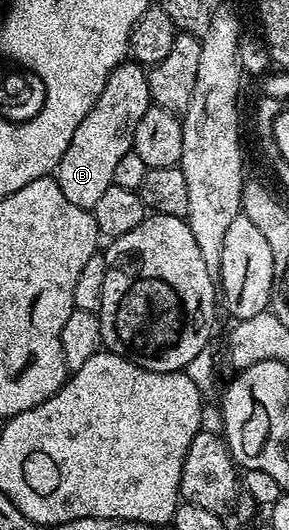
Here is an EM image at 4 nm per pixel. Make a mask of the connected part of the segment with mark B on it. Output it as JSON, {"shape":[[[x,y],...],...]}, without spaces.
{"shape":[[[133,60],[121,62],[108,76],[104,92],[92,104],[88,116],[80,120],[80,128],[72,132],[72,144],[68,144],[68,152],[58,165],[56,181],[72,204],[93,211],[96,200],[114,185],[116,163],[133,151],[136,124],[140,124],[140,116],[148,112],[150,105],[149,73]]]}

